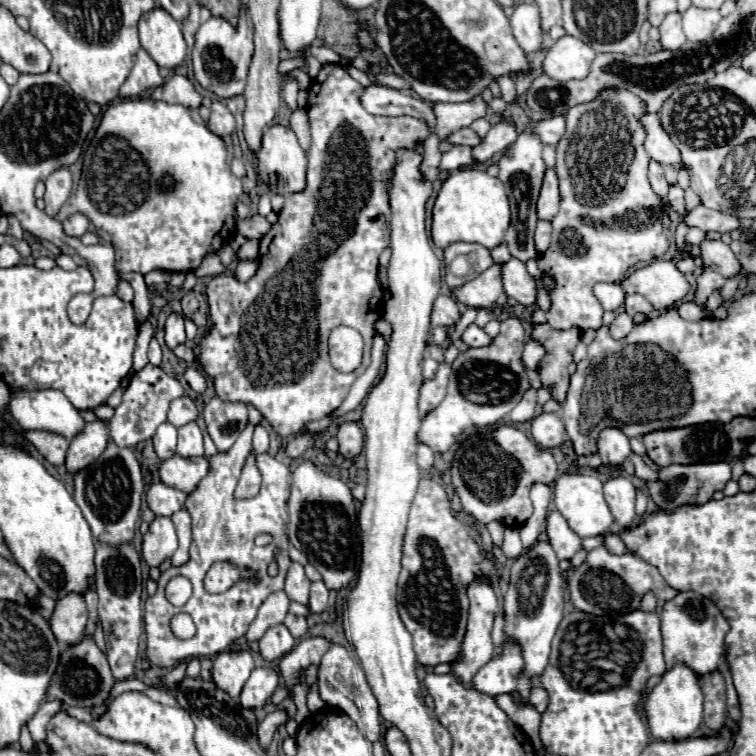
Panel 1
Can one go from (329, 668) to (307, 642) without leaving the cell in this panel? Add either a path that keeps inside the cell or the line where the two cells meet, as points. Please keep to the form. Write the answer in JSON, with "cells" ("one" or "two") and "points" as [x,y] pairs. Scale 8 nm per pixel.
{"cells":"two","points":[[328,707],[322,701],[320,694],[317,694],[317,668],[326,651],[333,644]]}

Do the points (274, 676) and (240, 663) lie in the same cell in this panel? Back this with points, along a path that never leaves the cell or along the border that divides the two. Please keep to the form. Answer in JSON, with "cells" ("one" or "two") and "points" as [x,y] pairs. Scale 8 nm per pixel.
{"cells":"two","points":[[238,701],[244,685],[248,682],[257,664]]}

